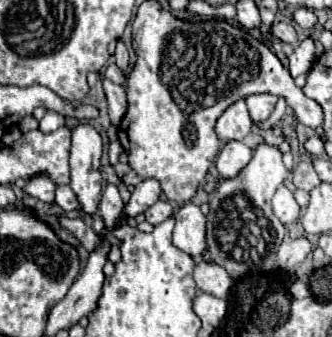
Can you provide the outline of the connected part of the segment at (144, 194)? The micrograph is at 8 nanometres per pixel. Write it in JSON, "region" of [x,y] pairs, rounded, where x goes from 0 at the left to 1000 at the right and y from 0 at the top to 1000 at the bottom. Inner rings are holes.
{"region":[[[434,531],[410,549],[404,573],[392,579],[392,596],[373,608],[367,638],[361,638],[361,662],[355,668],[380,668],[380,644],[410,644],[422,632],[434,632],[446,614],[458,614],[476,585],[482,585],[482,543],[470,531]]]}

